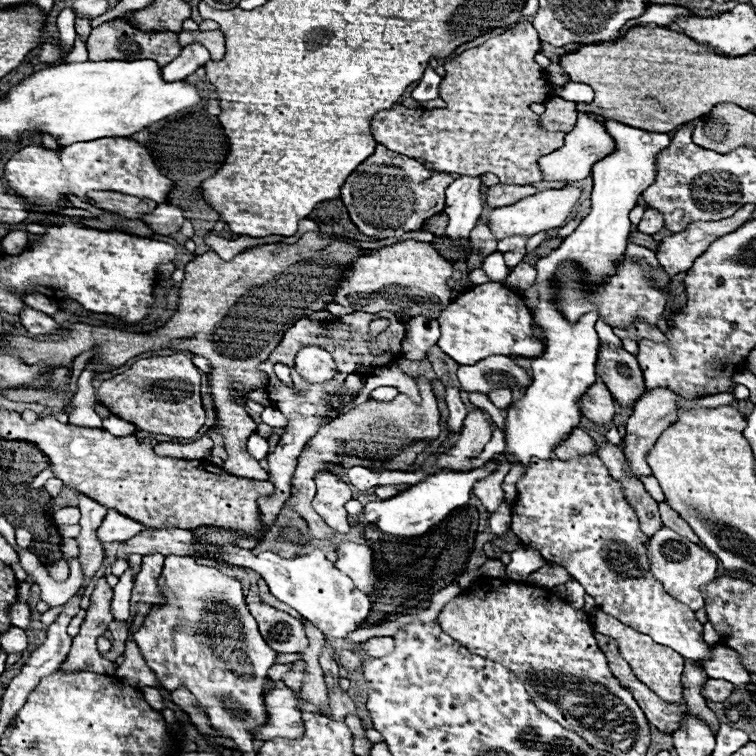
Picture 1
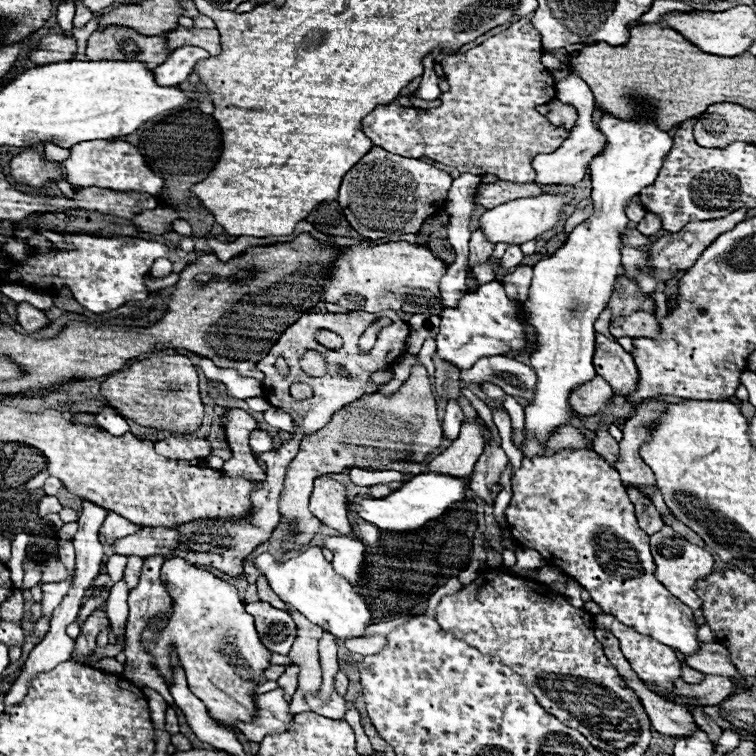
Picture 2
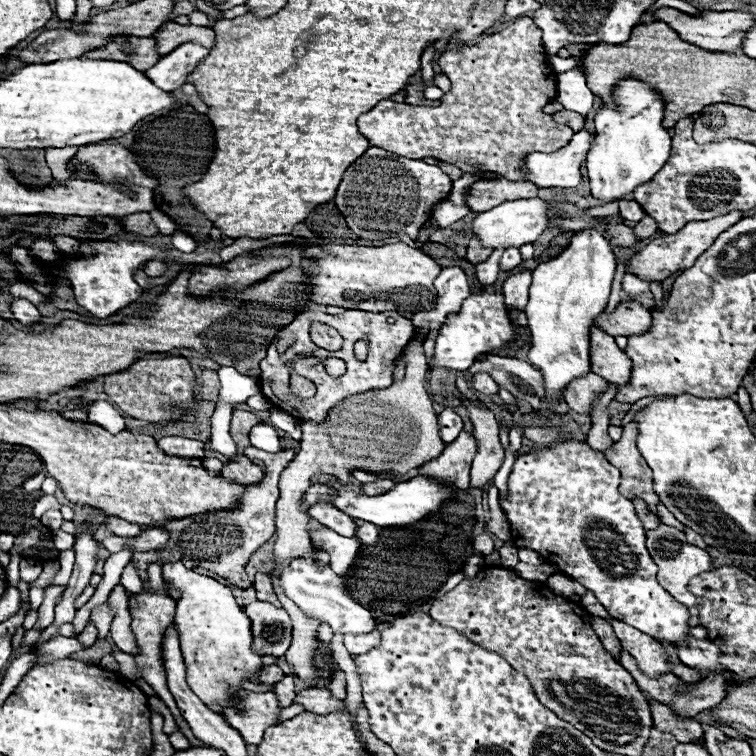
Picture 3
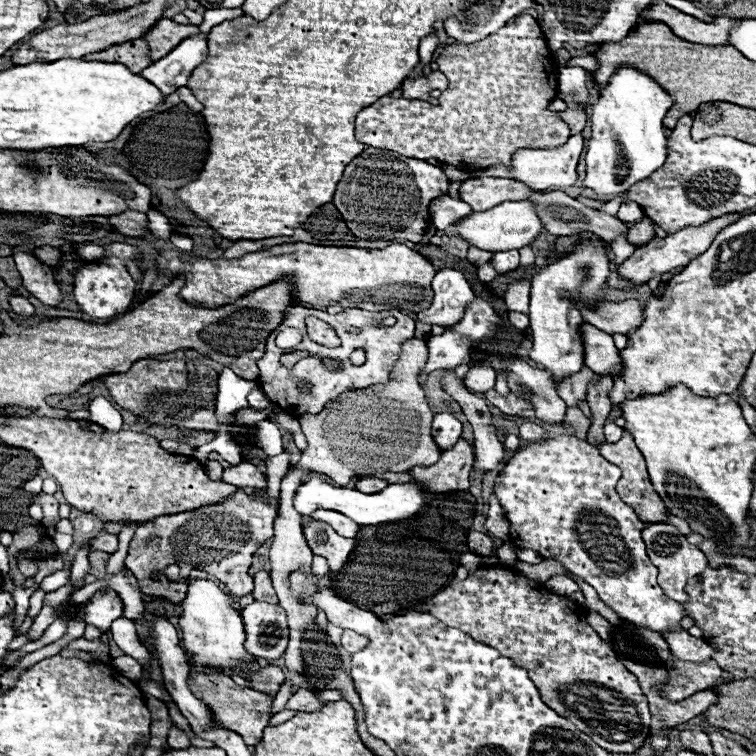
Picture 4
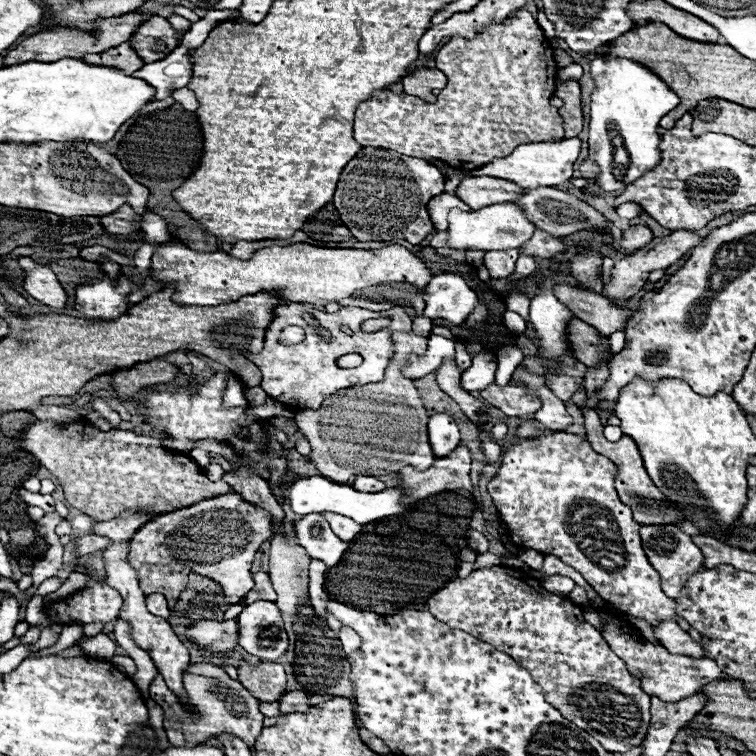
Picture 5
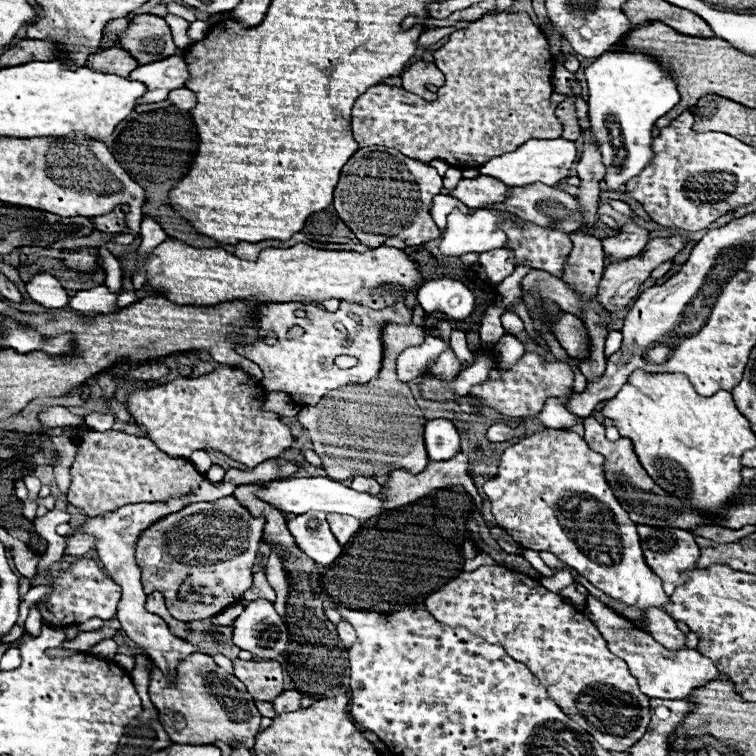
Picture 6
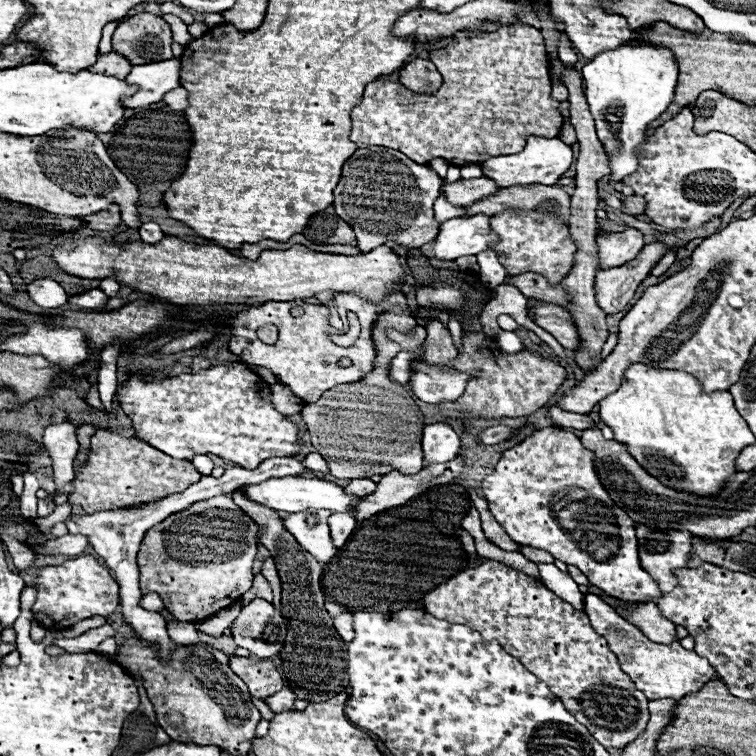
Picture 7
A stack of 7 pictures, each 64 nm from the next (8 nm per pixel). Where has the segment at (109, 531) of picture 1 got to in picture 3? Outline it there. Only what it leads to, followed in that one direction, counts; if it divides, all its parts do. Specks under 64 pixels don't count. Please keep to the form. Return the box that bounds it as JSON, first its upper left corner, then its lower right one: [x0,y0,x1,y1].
[106,516,140,538]

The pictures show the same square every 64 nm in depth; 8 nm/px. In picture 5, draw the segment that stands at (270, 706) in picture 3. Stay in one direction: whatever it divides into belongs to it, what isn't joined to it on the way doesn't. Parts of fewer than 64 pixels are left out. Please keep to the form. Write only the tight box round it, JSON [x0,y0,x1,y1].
[150,656,264,746]

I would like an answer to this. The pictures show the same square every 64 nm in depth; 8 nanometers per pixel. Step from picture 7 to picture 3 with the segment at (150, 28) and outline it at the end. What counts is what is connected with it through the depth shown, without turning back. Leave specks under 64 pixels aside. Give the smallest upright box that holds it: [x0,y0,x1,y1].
[152,20,214,56]

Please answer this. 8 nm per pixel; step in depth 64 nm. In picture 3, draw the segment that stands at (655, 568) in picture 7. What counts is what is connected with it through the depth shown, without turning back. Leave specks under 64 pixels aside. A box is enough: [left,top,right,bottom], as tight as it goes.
[646,524,712,608]

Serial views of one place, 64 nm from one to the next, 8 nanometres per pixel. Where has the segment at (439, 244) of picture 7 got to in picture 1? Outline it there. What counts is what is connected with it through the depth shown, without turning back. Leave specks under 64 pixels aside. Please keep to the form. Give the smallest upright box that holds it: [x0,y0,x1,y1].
[486,186,582,240]

